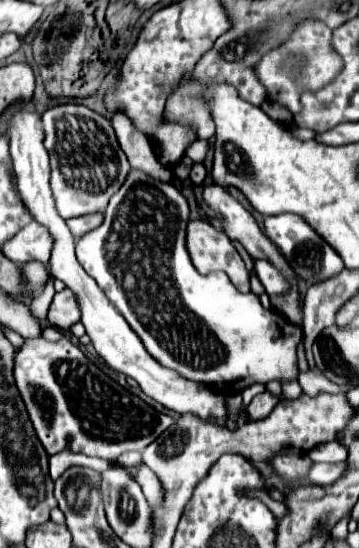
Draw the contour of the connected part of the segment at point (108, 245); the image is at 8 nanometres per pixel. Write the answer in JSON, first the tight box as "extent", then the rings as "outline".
{"extent":[76,170,302,390],"outline":[[[132,170],[128,182],[110,198],[102,226],[76,242],[78,262],[98,282],[106,298],[120,310],[132,330],[140,334],[140,340],[148,346],[148,354],[162,366],[184,374],[184,378],[216,386],[216,390],[242,390],[254,382],[296,380],[296,346],[302,338],[302,328],[286,322],[274,310],[264,310],[256,294],[240,294],[224,272],[212,272],[208,276],[198,274],[184,246],[186,224],[190,220],[188,214],[188,202],[176,186],[154,180],[140,170]]]}

